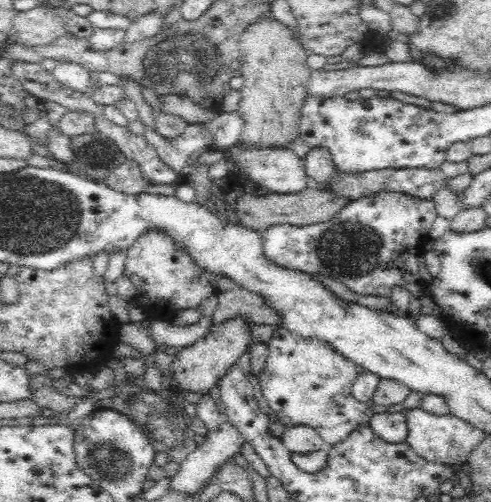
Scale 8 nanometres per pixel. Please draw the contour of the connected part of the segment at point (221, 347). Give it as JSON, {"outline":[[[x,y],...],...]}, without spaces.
{"outline":[[[235,315],[230,319],[221,322],[220,325],[213,325],[213,328],[193,344],[183,347],[176,354],[173,360],[173,380],[180,388],[197,392],[198,394],[207,393],[207,391],[216,386],[218,378],[225,374],[225,371],[233,365],[237,365],[237,360],[250,350],[252,345],[251,332],[252,325],[243,315]]]}

